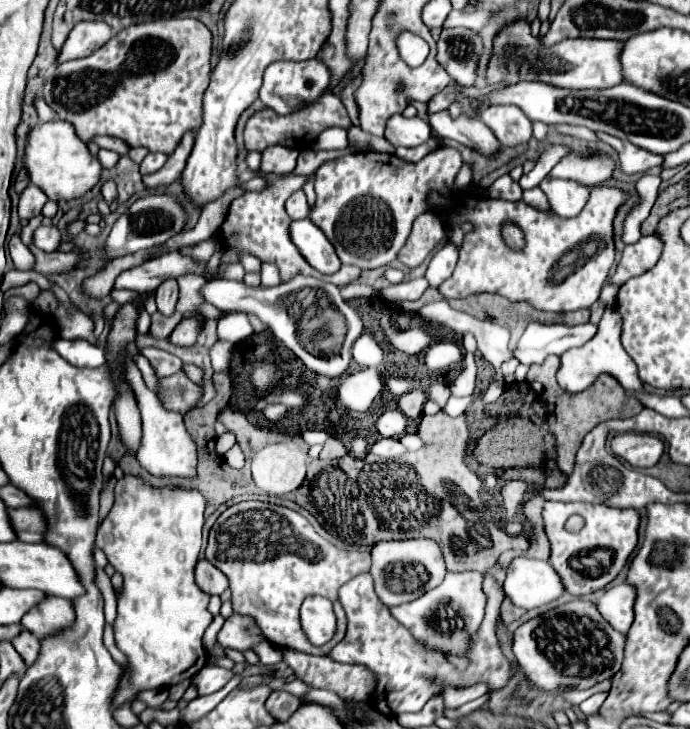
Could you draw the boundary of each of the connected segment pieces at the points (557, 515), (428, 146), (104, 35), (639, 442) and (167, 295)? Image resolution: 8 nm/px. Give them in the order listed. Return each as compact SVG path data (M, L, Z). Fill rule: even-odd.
M548 501L544 505L544 523L546 535L550 537L552 555L550 563L558 569L562 583L566 583L566 591L574 597L590 595L598 589L604 589L628 563L632 551L638 545L638 527L640 527L640 513L636 509L612 509L606 505L592 505L592 503L556 503ZM578 513L584 517L584 529L578 533L566 531L566 519Z
M431 137L426 143L415 147L397 147L396 156L404 161L416 163L439 145L436 137Z
M82 21L70 31L70 35L68 35L68 39L60 51L58 63L68 61L68 59L86 57L86 55L94 53L96 49L100 49L102 45L106 45L106 41L110 41L112 37L114 37L114 29L108 23Z
M620 433L612 439L610 447L634 467L652 467L664 451L664 443L656 435L642 433Z
M176 279L164 281L156 289L156 305L158 305L158 311L162 315L170 317L175 311L176 301L178 301L178 283L176 283Z

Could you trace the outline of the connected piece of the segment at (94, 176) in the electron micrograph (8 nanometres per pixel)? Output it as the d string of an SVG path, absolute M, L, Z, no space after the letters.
M50 121L44 125L36 125L28 133L24 163L30 175L30 183L46 191L48 199L78 199L102 183L102 165L98 157L90 153L88 145L76 135L74 125L66 121Z

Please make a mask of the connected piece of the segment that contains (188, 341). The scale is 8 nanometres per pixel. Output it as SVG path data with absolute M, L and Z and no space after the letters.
M184 317L176 329L172 331L170 341L174 345L192 345L198 337L198 331L200 331L200 323L192 317Z

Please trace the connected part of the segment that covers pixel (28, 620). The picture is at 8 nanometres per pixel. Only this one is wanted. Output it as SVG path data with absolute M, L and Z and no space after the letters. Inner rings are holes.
M48 595L42 605L30 609L30 613L22 617L22 627L42 641L50 635L60 633L62 629L70 629L74 621L74 605L62 597Z

